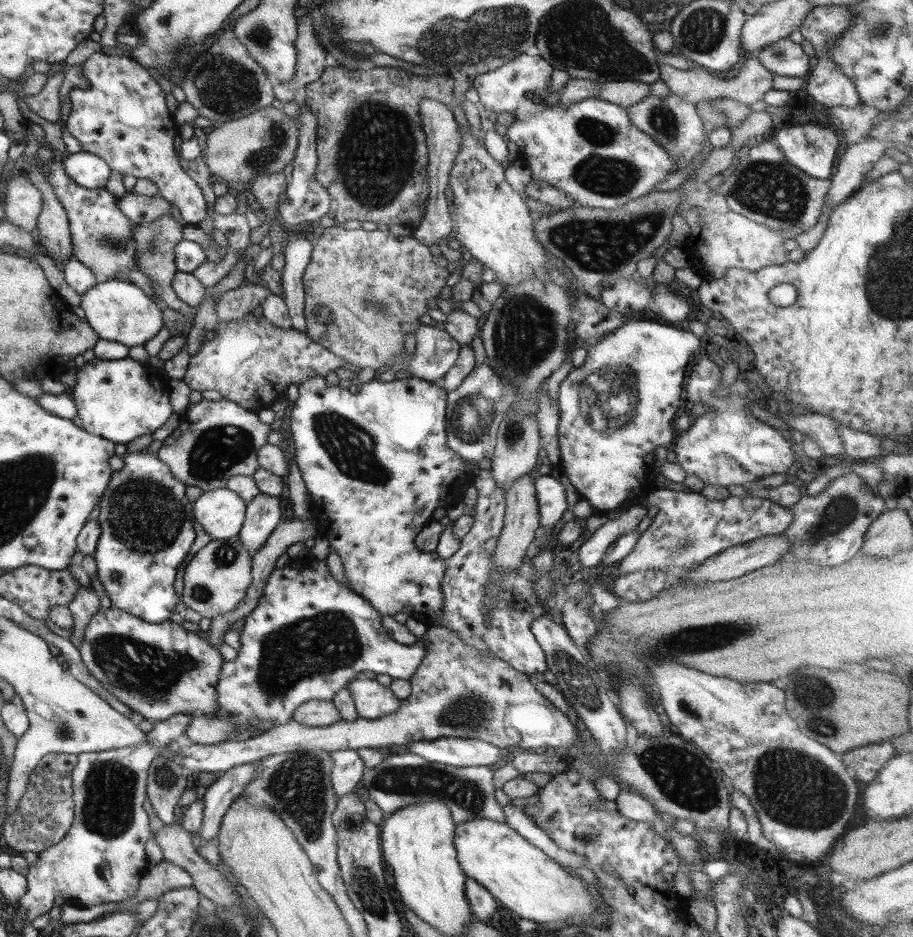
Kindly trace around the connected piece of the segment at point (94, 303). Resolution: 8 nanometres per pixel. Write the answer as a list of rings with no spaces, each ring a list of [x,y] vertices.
[[[111,279],[87,289],[81,295],[80,307],[84,320],[93,329],[97,338],[118,342],[123,346],[143,346],[163,326],[162,312],[148,296],[134,284],[121,279]]]

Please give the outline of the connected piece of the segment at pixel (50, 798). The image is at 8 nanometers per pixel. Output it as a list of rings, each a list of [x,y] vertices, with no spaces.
[[[51,753],[43,755],[34,768],[28,787],[18,802],[18,810],[6,816],[3,828],[3,840],[7,846],[23,852],[44,851],[57,844],[67,834],[74,820],[74,802],[72,799],[71,771],[77,755]]]

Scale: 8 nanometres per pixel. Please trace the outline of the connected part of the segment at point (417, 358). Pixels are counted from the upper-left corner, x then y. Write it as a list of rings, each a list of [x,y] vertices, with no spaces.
[[[430,325],[416,329],[413,358],[403,365],[402,370],[411,376],[435,383],[453,366],[460,344],[447,332],[439,331]]]

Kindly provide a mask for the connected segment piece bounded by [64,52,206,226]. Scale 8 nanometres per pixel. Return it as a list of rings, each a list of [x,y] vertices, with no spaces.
[[[95,52],[80,64],[87,88],[73,87],[69,91],[71,112],[64,124],[69,136],[81,145],[82,152],[97,156],[111,171],[119,175],[127,174],[137,179],[147,179],[159,192],[159,197],[170,203],[174,214],[184,225],[196,225],[206,217],[206,202],[196,180],[187,175],[175,158],[173,140],[178,135],[178,127],[165,106],[165,93],[157,82],[149,76],[148,69],[132,58],[104,55]]]

